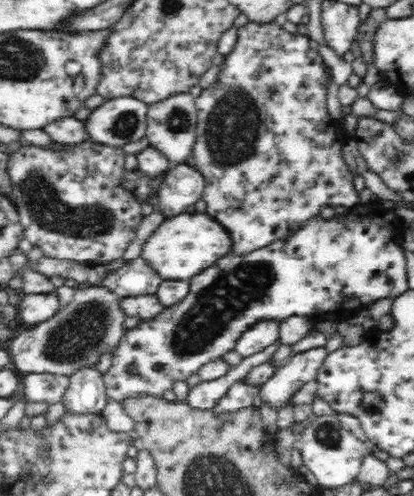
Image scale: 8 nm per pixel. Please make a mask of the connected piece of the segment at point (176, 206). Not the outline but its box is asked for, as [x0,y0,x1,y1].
[158,162,205,216]

